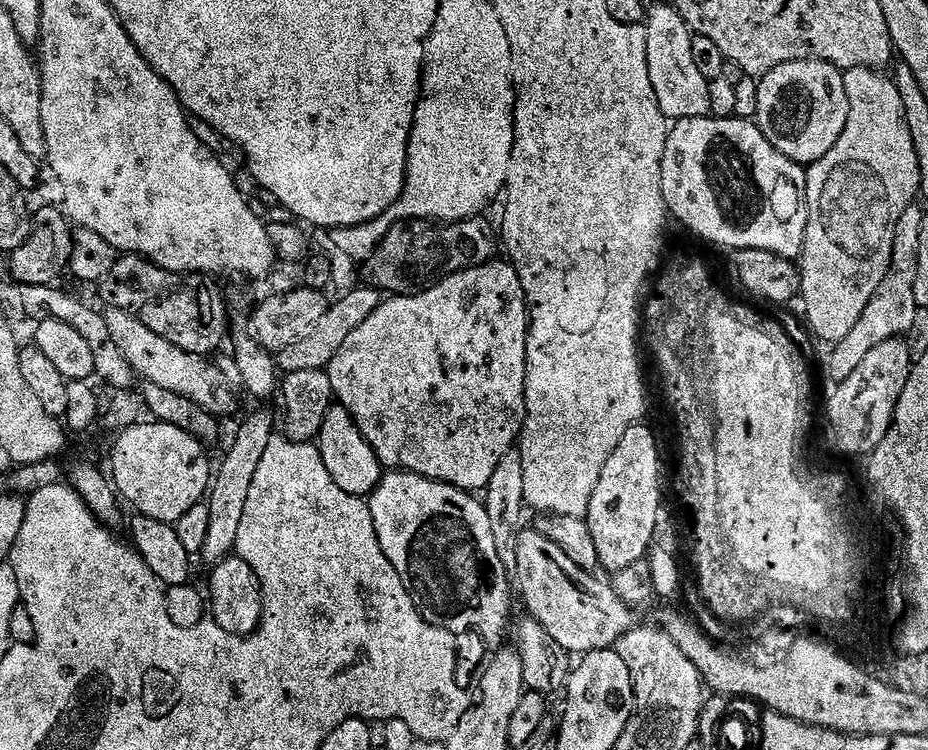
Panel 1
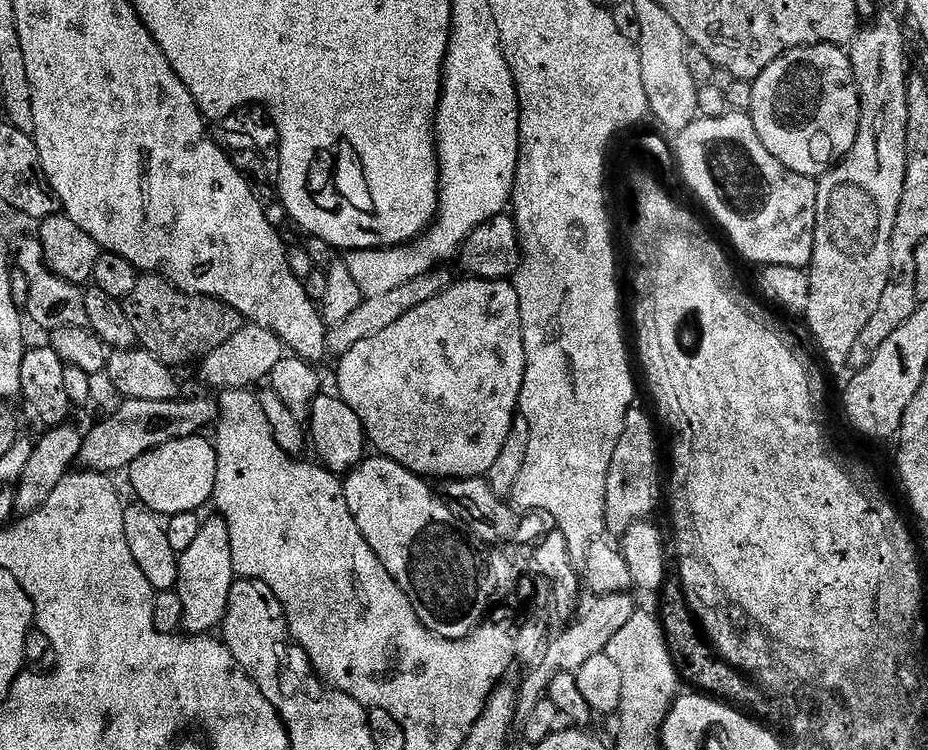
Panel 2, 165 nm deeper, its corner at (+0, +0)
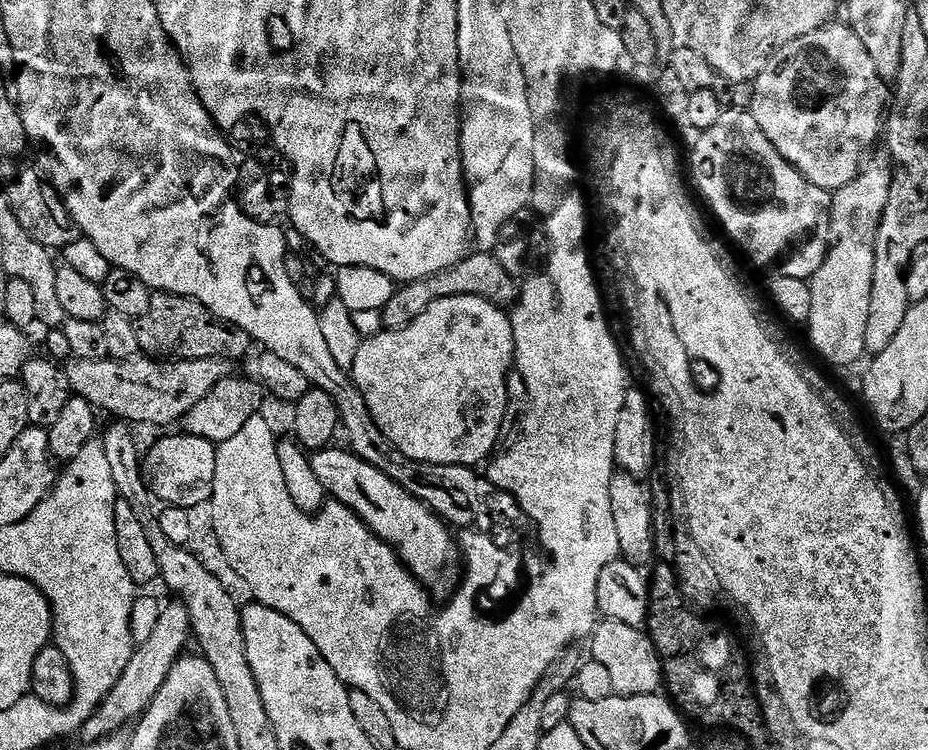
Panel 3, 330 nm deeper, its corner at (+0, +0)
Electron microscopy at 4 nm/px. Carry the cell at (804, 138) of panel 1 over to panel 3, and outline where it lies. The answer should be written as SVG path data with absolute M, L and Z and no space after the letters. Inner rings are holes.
M833 22L827 24L822 30L814 30L814 34L806 34L806 38L798 38L794 42L782 46L782 50L778 50L772 55L766 70L762 70L762 74L754 81L754 102L750 111L752 117L758 122L758 126L762 126L762 134L766 134L766 138L770 138L774 150L778 150L778 154L782 154L782 158L786 158L786 162L790 166L794 166L806 179L814 182L814 186L822 186L825 190L834 194L842 186L854 182L854 178L859 174L866 157L873 151L871 148L875 146L876 139L879 136L881 139L882 129L886 124L886 109L889 104L889 85L878 74L878 70L874 70L874 61L871 60L870 54L866 51L865 44L859 40L858 34L854 34L854 30L848 27L847 23Z

